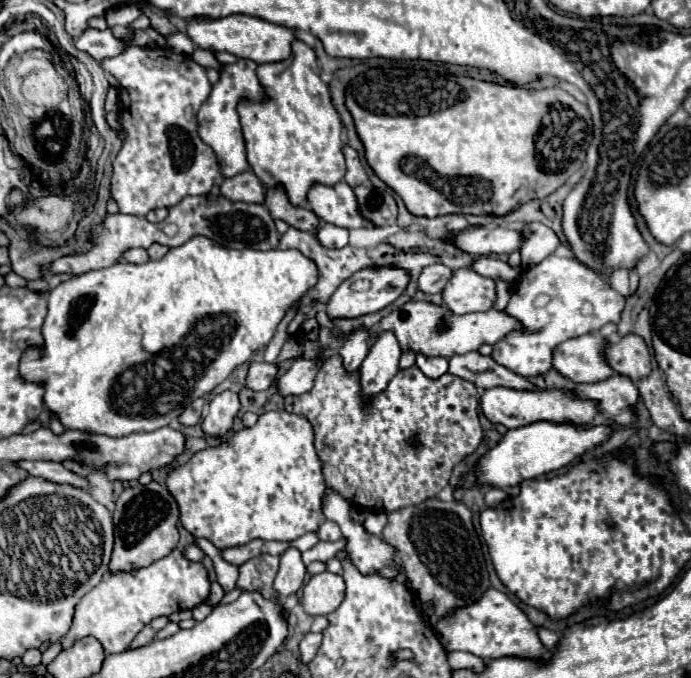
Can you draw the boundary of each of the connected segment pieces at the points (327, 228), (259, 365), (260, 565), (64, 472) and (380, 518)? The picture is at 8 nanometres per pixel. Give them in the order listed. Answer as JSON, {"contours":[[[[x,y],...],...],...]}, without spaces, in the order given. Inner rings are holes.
{"contours":[[[[323,224],[319,230],[317,230],[317,240],[325,246],[325,248],[343,248],[347,244],[347,238],[349,238],[349,232],[341,226],[335,226],[335,224]]],[[[253,360],[247,372],[247,388],[249,390],[267,390],[275,382],[275,378],[277,378],[277,364]]],[[[261,554],[261,558],[251,558],[239,566],[237,588],[244,591],[263,592],[265,598],[273,596],[275,568],[279,568],[279,558],[271,554]]],[[[23,460],[19,462],[21,468],[25,468],[31,476],[37,476],[37,478],[43,478],[43,480],[49,480],[49,482],[57,482],[57,484],[69,484],[69,486],[75,486],[75,488],[89,488],[89,482],[85,476],[79,476],[67,468],[63,468],[61,462],[29,462],[29,460]]],[[[371,512],[367,518],[365,518],[365,528],[367,528],[367,532],[371,532],[371,534],[381,534],[383,532],[383,528],[385,528],[385,524],[387,524],[387,516],[383,514],[383,512]]]]}

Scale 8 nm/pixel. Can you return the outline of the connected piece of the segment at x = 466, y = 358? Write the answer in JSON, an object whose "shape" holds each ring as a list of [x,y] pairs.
{"shape":[[[467,352],[467,354],[455,354],[449,358],[449,372],[473,382],[477,388],[495,388],[495,386],[507,386],[515,390],[535,390],[527,378],[507,370],[505,366],[497,364],[491,356],[483,356],[479,352]]]}

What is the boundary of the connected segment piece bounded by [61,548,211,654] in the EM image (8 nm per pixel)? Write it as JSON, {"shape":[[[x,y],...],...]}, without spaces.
{"shape":[[[175,548],[169,556],[157,560],[155,564],[135,570],[135,572],[119,572],[105,574],[103,580],[87,592],[79,604],[75,606],[73,626],[63,636],[61,646],[71,648],[73,642],[89,636],[95,636],[107,654],[125,652],[131,640],[143,630],[145,624],[159,616],[169,616],[177,610],[193,610],[209,596],[209,576],[201,562],[187,560],[179,548]]]}

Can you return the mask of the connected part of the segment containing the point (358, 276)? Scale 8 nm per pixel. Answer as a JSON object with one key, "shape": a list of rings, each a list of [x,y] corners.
{"shape":[[[387,264],[363,268],[363,270],[355,272],[355,276],[347,278],[337,288],[335,296],[331,296],[331,300],[327,304],[327,314],[331,318],[357,318],[357,316],[363,316],[363,314],[379,312],[381,308],[395,302],[405,292],[407,284],[409,284],[409,272],[405,268],[387,266]]]}

